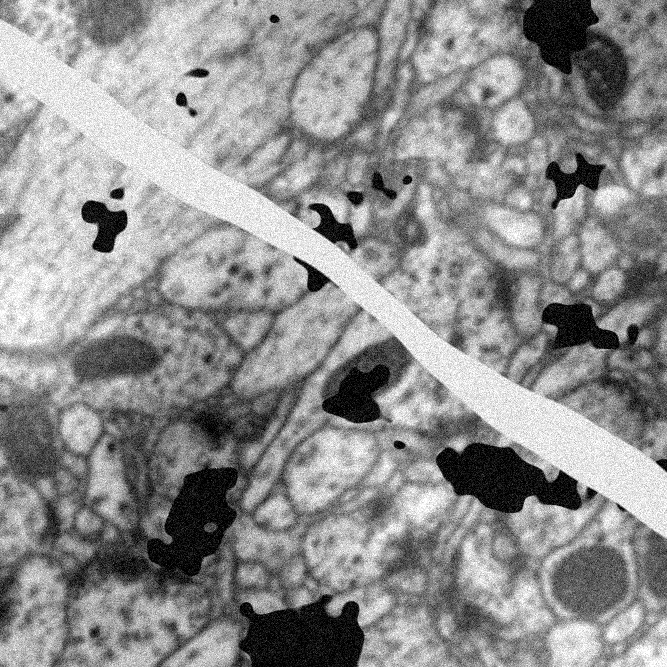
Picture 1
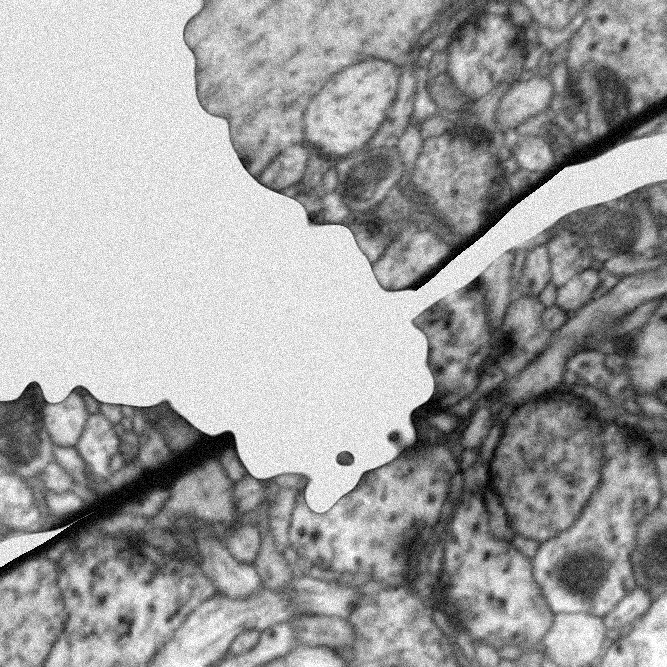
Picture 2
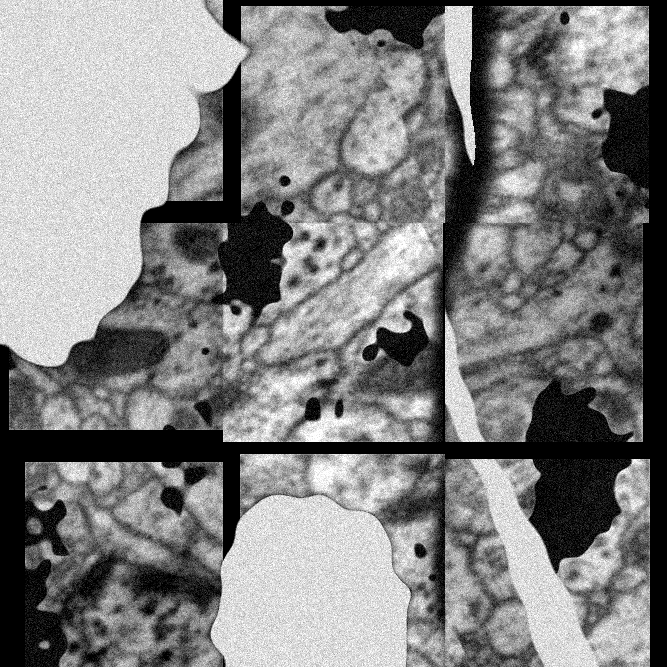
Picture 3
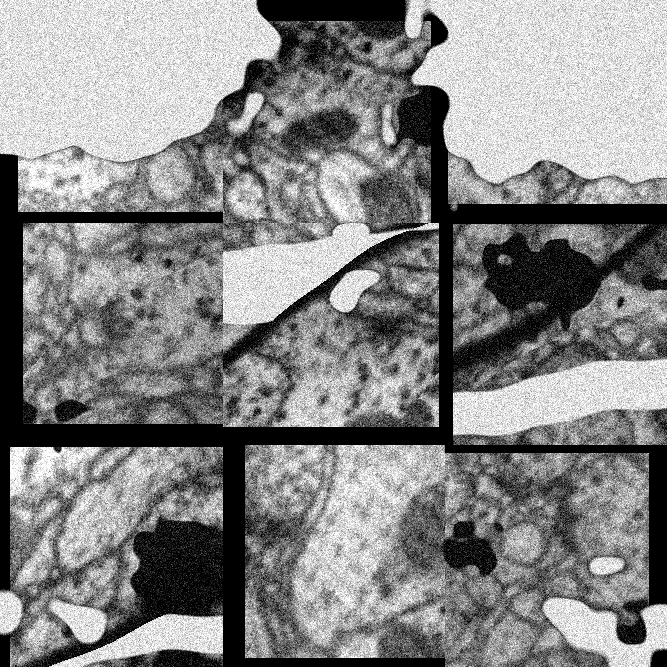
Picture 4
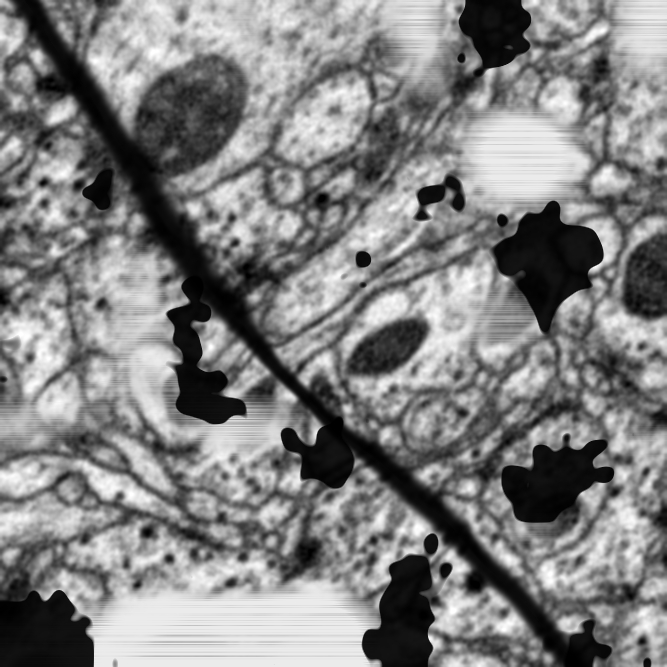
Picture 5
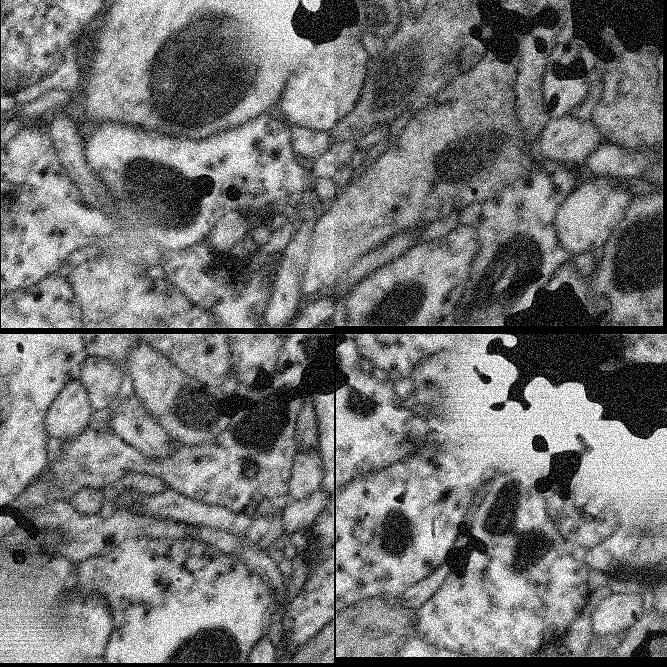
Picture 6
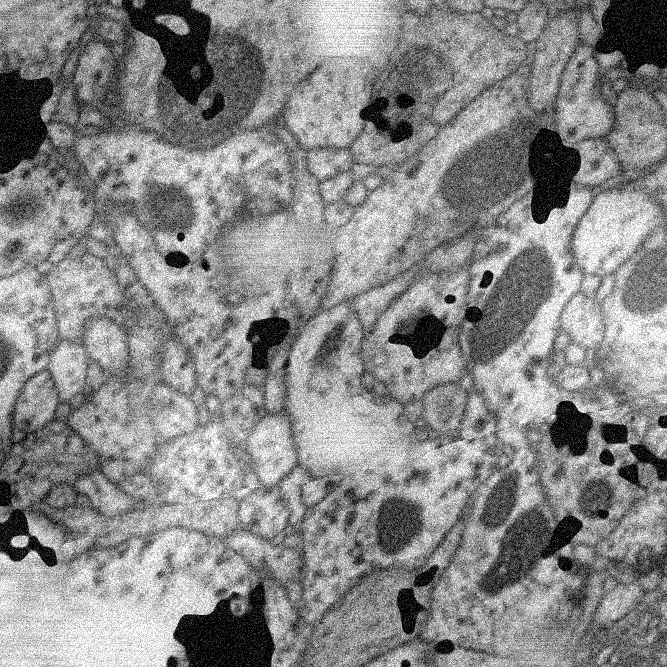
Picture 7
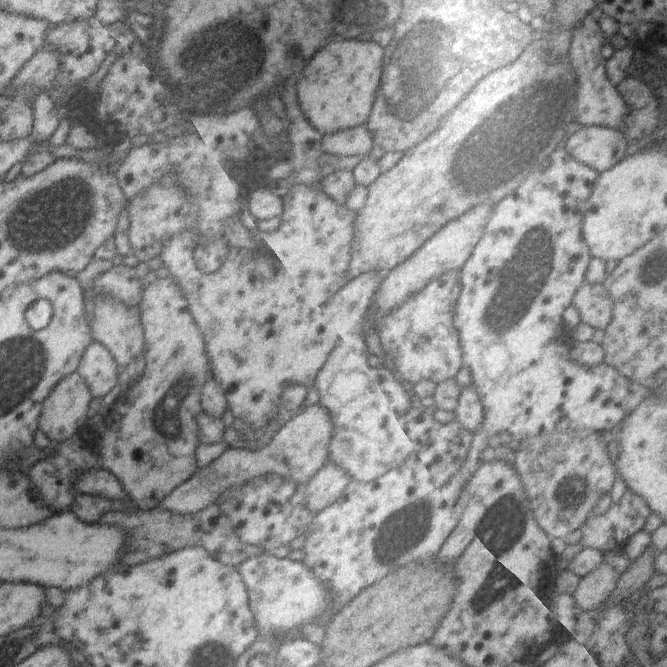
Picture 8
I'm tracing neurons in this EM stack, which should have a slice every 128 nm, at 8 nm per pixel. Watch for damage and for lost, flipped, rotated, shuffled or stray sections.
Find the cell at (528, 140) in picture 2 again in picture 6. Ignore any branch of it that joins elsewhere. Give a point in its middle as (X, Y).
(569, 140)

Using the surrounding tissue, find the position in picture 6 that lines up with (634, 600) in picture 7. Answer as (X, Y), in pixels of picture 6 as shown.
(638, 604)

